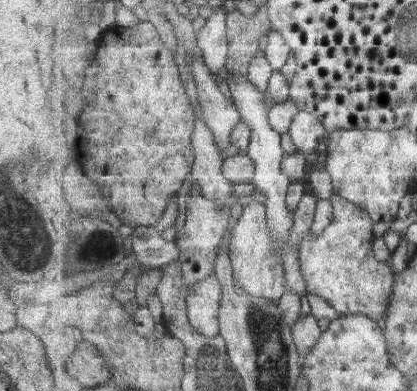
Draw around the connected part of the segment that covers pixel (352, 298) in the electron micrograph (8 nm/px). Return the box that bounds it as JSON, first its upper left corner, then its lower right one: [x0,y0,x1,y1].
[302,193,398,323]

